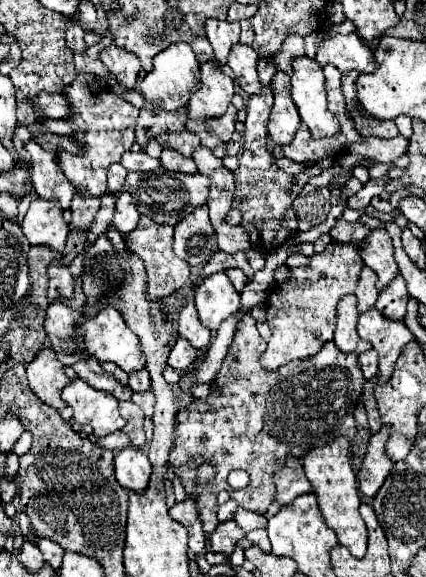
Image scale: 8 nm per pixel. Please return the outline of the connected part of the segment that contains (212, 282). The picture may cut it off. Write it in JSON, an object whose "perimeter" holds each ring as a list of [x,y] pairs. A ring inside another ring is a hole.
{"perimeter":[[[219,272],[205,278],[197,288],[195,306],[201,324],[215,334],[219,324],[239,308],[239,294],[235,292],[231,280],[223,272]]]}

